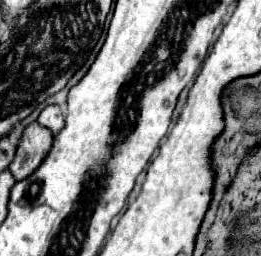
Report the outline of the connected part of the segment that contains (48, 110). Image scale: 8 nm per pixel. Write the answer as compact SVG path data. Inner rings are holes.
M58 104L46 106L46 108L40 112L38 122L44 124L44 126L48 126L48 128L52 130L52 134L54 134L54 132L60 132L60 128L64 126L64 116L62 116L60 106L58 106Z

